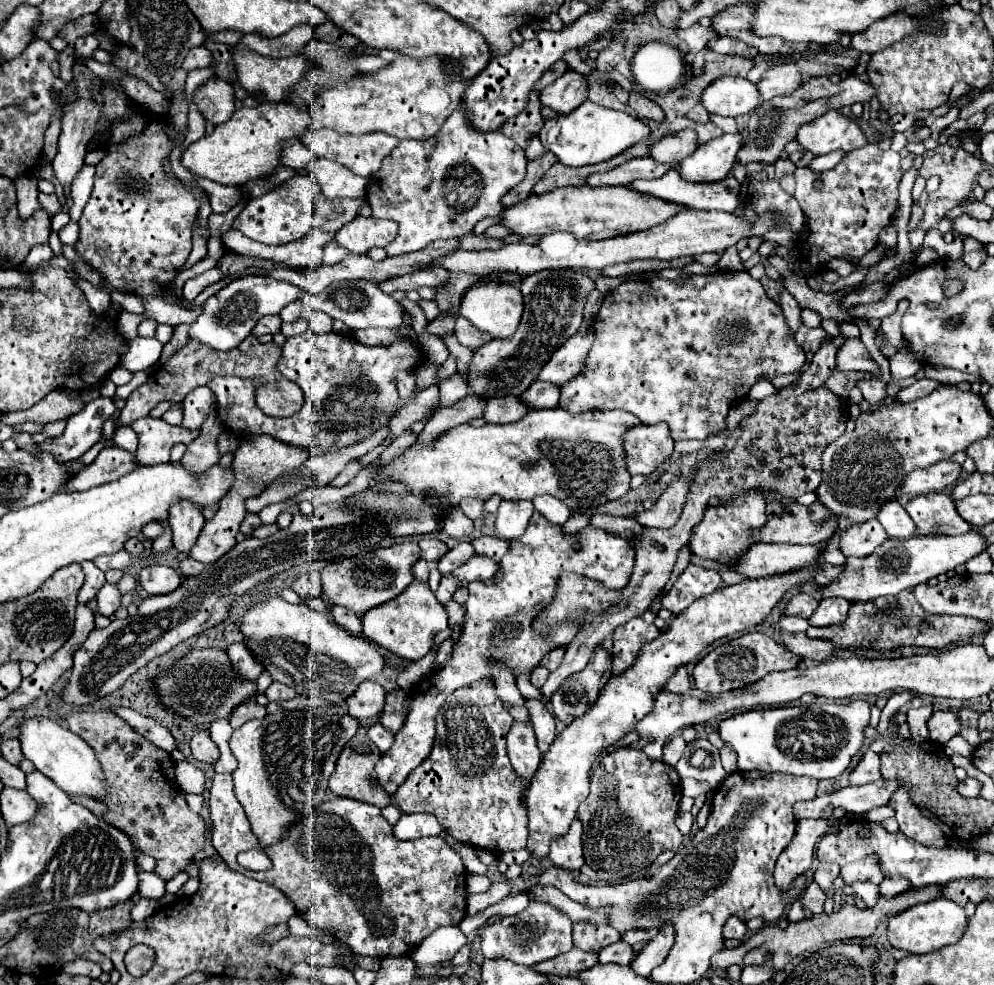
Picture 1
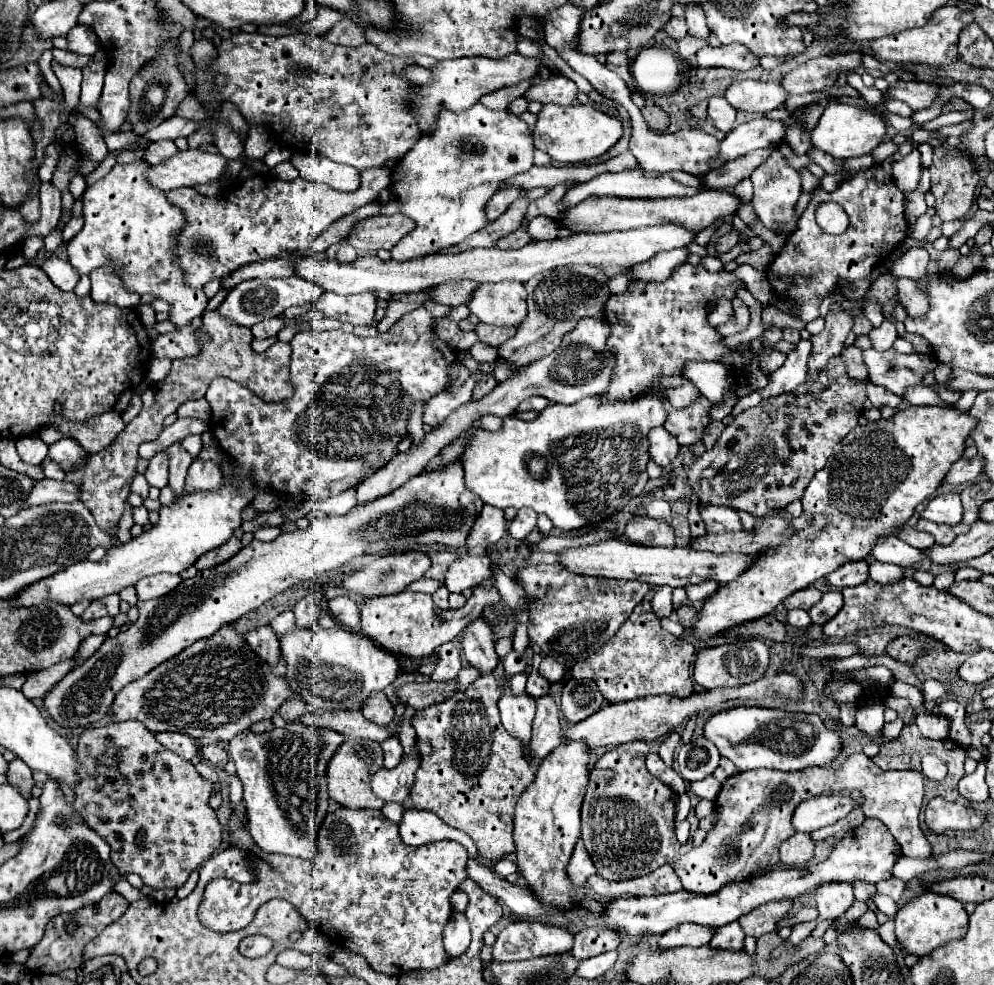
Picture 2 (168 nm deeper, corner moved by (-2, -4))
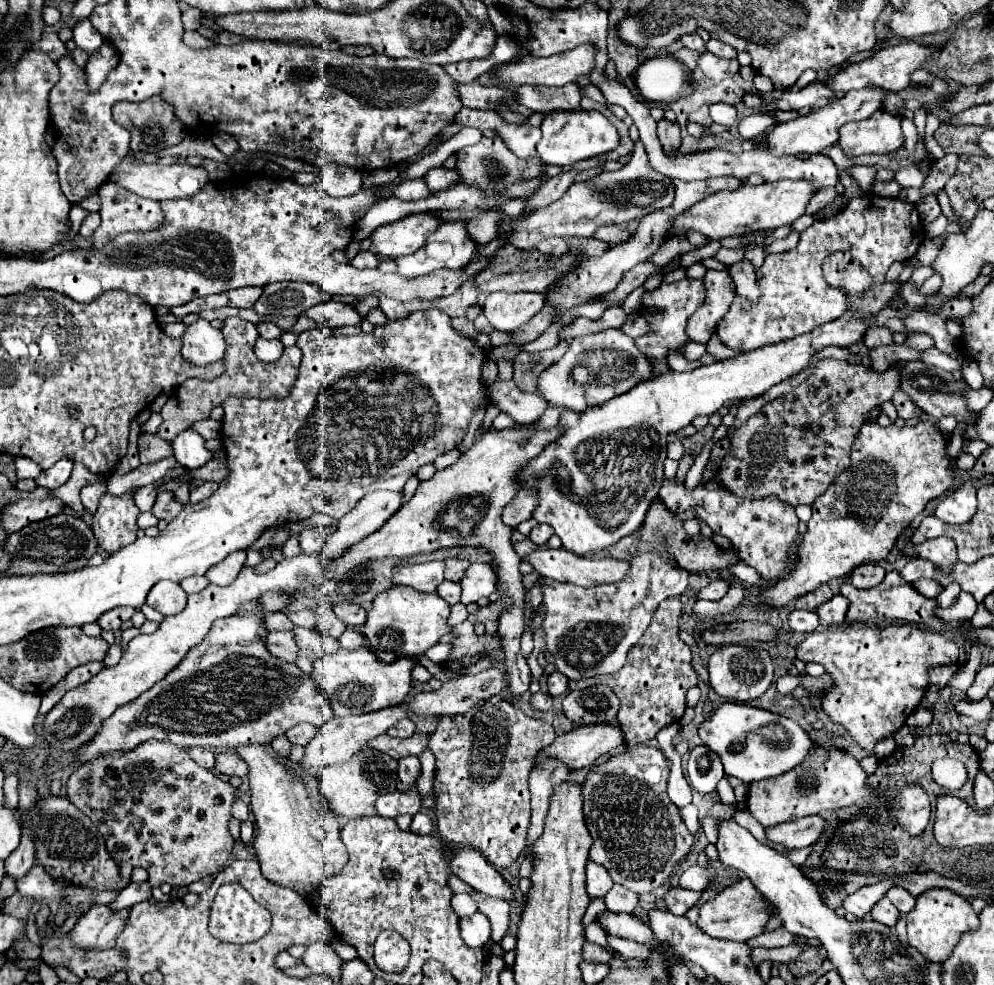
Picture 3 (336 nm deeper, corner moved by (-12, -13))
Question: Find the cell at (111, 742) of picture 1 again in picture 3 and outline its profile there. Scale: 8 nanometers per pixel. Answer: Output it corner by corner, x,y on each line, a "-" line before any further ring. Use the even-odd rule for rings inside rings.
156,739
140,743
130,751
100,755
80,765
68,779
68,801
96,823
98,831
106,839
110,857
118,865
130,863
132,867
146,869
148,883
152,887
160,887
162,883
172,887
190,885
206,875
218,873
220,867
224,867
234,847
234,839
228,831
234,797
236,789
228,781
218,779
212,771
194,763
184,749
170,741

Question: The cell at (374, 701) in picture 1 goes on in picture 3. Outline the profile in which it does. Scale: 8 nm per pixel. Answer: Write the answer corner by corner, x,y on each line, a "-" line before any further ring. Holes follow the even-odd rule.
402,719
400,723
396,723
394,727
388,729
388,735
392,737
410,737
414,733
414,721
412,719

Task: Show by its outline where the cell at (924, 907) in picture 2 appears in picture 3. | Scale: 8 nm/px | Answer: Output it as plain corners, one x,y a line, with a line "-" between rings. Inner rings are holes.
926,891
916,899
916,907
906,915
908,945
920,951
928,961
942,963
950,957
960,937
978,927
978,915
972,911
968,899
952,895
952,891

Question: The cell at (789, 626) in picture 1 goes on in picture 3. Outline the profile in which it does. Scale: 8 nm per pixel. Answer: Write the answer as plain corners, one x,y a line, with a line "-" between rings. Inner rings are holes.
792,611
788,617
788,625
798,633
812,633
818,627
818,615
814,611

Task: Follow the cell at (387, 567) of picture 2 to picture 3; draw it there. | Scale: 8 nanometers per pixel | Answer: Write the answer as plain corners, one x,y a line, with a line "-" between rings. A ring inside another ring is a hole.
444,561
408,565
392,577
392,585
408,585
424,593
436,593
442,581
444,581

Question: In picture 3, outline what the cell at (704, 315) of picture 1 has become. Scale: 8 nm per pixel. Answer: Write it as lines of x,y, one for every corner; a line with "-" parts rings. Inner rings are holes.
682,279
670,285
662,283
658,289
646,291
642,295
642,315
648,321
650,331
636,339
636,347
640,349
642,355
648,357
654,375
664,375
670,371
670,365
668,365
670,351
682,353
682,347
688,343
686,323
696,313
696,309
704,303
704,299
706,299
706,287
704,287
704,281
700,279

